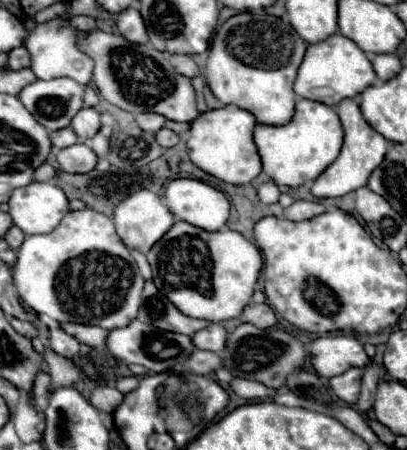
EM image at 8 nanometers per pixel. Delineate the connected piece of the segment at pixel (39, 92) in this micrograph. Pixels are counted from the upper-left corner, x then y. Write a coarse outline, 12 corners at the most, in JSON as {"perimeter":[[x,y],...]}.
{"perimeter":[[38,79],[18,99],[48,131],[70,127],[84,89]]}

